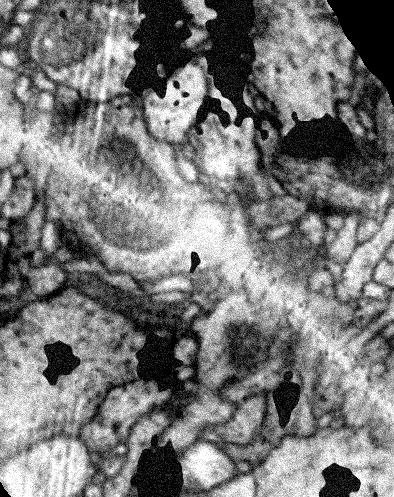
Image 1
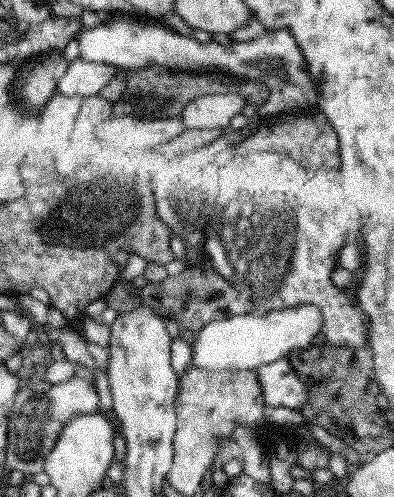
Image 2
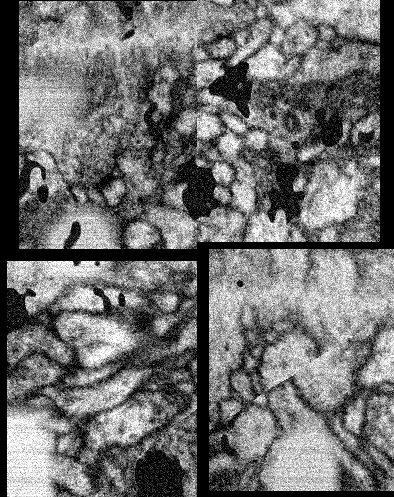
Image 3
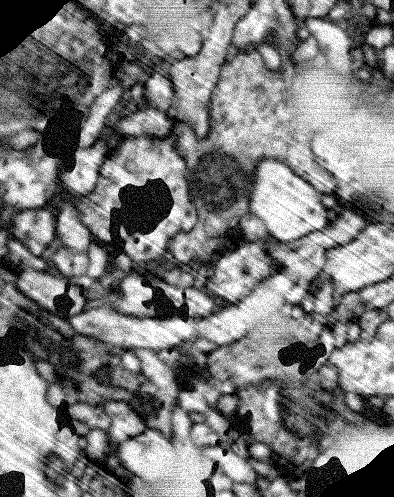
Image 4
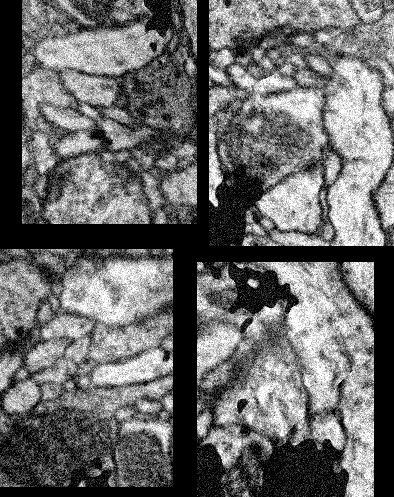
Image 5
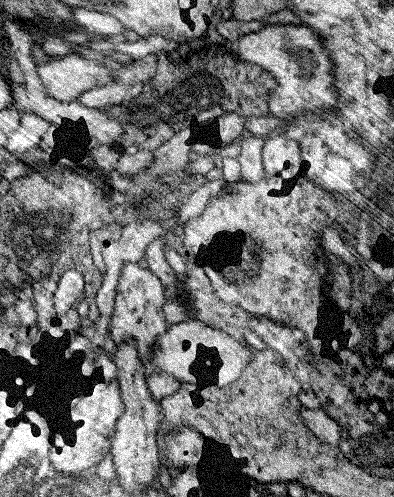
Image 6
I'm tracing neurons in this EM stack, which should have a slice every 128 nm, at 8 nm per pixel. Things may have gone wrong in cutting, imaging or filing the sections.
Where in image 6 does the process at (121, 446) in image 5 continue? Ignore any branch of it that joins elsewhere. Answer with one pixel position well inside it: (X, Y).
(107, 155)

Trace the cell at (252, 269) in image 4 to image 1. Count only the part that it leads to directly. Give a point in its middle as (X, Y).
(222, 224)

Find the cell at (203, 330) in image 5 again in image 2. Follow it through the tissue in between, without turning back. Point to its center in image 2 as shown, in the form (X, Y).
(210, 112)

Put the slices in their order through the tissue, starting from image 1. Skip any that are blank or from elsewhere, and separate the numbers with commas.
1, 3, 4, 6, 2, 5

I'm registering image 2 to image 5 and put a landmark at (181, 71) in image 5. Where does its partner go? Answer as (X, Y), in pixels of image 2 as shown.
(353, 360)

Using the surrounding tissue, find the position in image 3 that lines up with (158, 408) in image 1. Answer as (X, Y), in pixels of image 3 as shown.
(105, 407)

